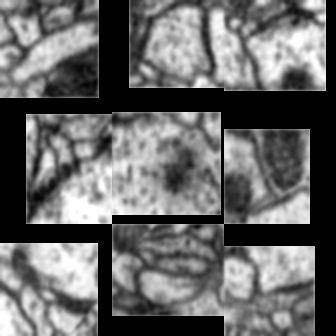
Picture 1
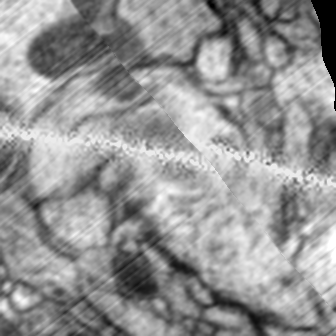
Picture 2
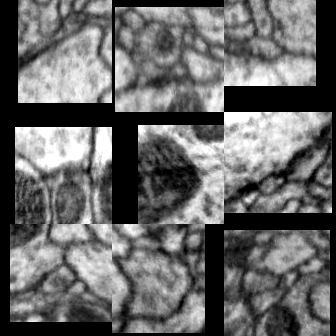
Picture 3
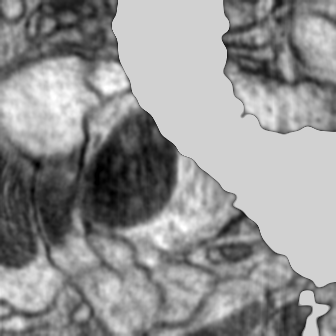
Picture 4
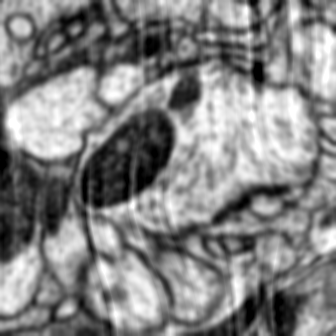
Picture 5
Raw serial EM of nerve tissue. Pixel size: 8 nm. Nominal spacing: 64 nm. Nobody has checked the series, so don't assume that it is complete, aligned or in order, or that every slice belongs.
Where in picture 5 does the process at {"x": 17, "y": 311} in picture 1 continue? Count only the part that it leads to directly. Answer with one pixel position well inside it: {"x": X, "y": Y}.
{"x": 325, "y": 66}

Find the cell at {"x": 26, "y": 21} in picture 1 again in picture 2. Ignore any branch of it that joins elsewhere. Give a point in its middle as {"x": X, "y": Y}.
{"x": 113, "y": 335}

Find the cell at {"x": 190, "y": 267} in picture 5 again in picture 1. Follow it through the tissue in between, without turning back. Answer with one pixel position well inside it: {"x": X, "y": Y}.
{"x": 174, "y": 44}

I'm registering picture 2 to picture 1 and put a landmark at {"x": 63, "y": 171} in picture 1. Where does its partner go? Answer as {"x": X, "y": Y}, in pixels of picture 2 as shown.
{"x": 219, "y": 295}

